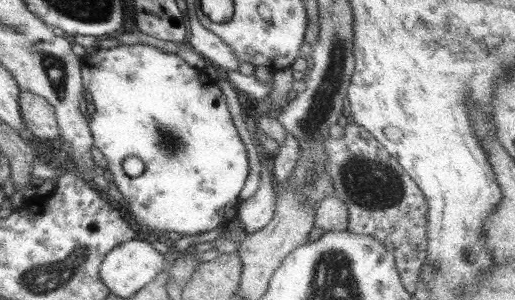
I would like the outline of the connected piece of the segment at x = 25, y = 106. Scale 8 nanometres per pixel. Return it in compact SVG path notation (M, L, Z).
M21 91L18 103L28 135L42 142L54 139L59 134L54 106L43 97L29 91Z

